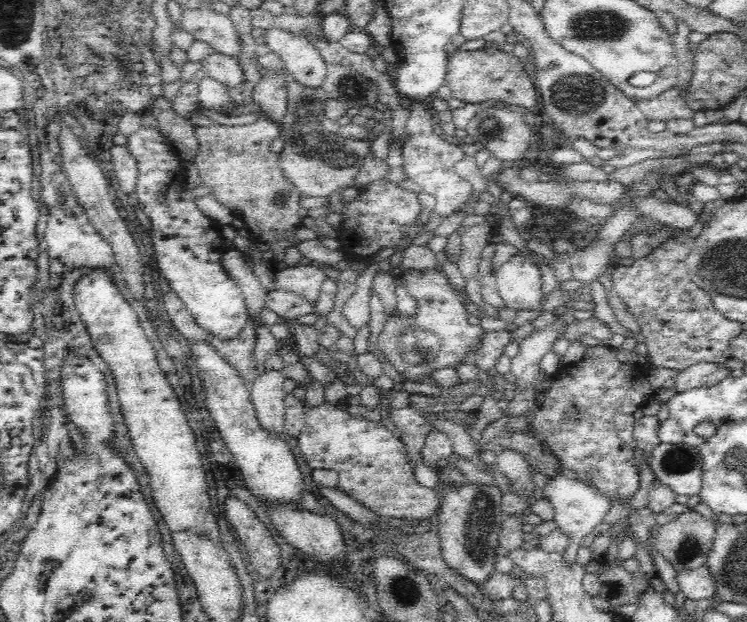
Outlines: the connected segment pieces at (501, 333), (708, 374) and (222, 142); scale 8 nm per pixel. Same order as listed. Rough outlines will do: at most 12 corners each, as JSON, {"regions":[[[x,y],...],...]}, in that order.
{"regions":[[[484,332],[472,360],[484,372],[505,354],[510,332]],[[702,362],[675,377],[678,392],[728,378],[724,363]],[[280,124],[202,126],[201,186],[280,263],[300,195],[268,146]]]}

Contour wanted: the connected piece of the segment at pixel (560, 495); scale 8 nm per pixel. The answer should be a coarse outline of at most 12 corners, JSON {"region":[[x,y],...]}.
{"region":[[552,474],[542,496],[568,539],[573,561],[606,520],[606,497],[566,474]]}

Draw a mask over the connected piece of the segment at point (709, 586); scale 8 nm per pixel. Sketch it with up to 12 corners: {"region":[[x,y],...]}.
{"region":[[707,565],[677,572],[682,600],[710,601],[716,594]]}

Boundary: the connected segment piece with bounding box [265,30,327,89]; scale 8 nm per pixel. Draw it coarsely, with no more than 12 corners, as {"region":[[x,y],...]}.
{"region":[[268,30],[265,39],[300,86],[322,89],[327,62],[301,36]]}

